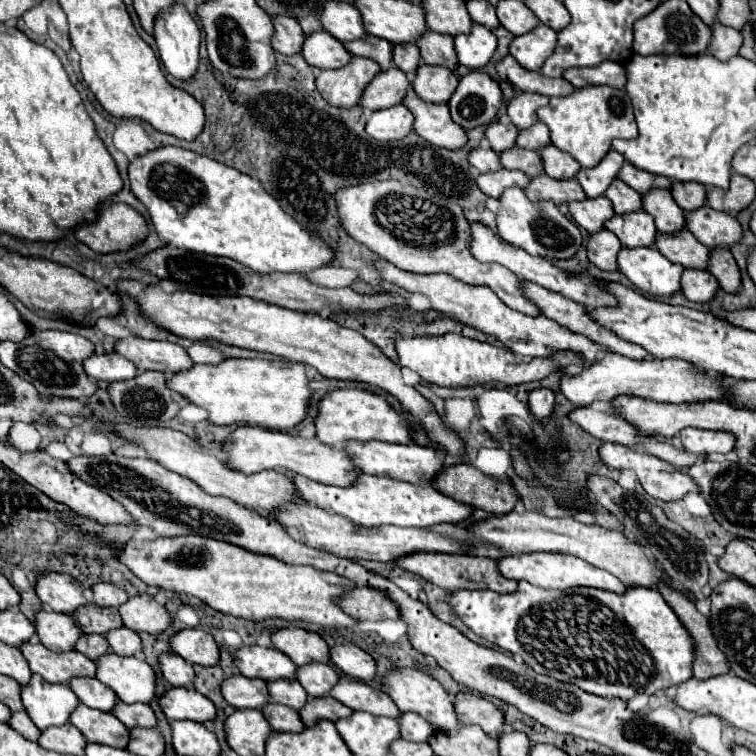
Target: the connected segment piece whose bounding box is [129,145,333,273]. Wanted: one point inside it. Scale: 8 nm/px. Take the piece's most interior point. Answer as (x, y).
(228, 214)

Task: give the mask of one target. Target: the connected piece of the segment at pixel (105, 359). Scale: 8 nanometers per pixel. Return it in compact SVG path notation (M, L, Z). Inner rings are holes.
M117 353L107 355L93 355L83 361L85 373L95 381L123 381L137 375L137 367L127 361L125 357L119 357Z

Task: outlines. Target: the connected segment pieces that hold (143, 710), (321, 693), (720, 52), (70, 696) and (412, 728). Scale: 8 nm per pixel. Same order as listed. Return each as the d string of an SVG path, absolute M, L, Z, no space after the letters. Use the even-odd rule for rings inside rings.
M117 703L113 709L113 715L129 729L133 727L155 727L157 725L157 717L153 713L153 709L145 703Z
M311 663L297 669L297 681L305 687L311 697L325 697L331 693L333 685L339 681L335 667L325 663Z
M713 25L713 39L709 45L709 53L719 61L729 61L731 57L739 55L741 49L741 33L731 27Z
M33 675L29 685L21 687L23 705L31 721L43 731L49 727L65 725L73 709L81 703L69 685L47 683L43 677Z
M403 713L403 717L399 719L399 725L401 725L401 737L405 741L429 743L429 739L435 735L433 725L429 725L425 719L421 719L415 713Z

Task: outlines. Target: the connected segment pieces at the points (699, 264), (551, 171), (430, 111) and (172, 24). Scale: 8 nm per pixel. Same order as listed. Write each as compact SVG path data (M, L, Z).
M687 229L679 233L659 233L657 249L673 263L683 265L685 269L705 271L709 265L709 249L701 245Z
M547 145L539 153L545 165L545 173L553 179L575 179L577 169L581 169L573 157L567 157L567 153L561 153L555 145Z
M405 97L403 105L415 115L415 133L425 141L447 149L461 149L467 145L467 131L449 117L447 105L427 103L419 97Z
M173 1L173 5L169 9L165 9L165 13L157 15L155 21L155 41L159 47L159 55L161 61L165 65L165 69L177 77L177 79L189 79L193 77L195 69L197 69L197 61L199 61L199 43L201 43L201 27L197 25L195 17L187 11L187 7L179 1Z

